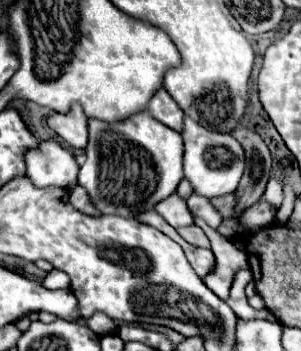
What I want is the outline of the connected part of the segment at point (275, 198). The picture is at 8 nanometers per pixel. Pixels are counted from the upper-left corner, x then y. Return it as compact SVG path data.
M271 178L269 180L269 184L267 184L267 190L265 190L265 196L263 196L275 210L279 210L281 208L281 204L283 204L283 188L281 188L281 184L279 184L279 180L275 180L275 178Z

